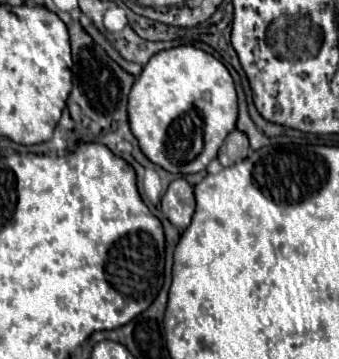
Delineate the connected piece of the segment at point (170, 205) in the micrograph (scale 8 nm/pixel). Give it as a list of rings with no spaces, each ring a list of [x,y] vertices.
[[[181,177],[175,179],[167,193],[161,199],[161,207],[163,207],[163,215],[175,225],[179,227],[179,231],[185,231],[191,223],[193,211],[195,211],[195,197],[191,191],[191,185]]]

